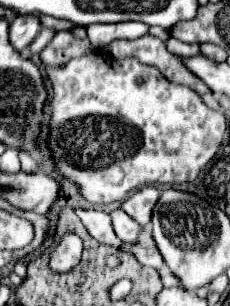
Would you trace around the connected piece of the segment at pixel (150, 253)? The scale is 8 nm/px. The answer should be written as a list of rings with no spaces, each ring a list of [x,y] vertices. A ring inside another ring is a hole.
[[[148,228],[144,230],[144,236],[140,236],[140,244],[136,244],[136,248],[128,248],[128,244],[124,244],[122,250],[130,250],[136,256],[136,260],[140,264],[144,264],[144,266],[152,266],[156,270],[166,268],[166,262],[164,262],[162,254],[158,252],[156,242],[154,242],[154,238],[152,238]]]

